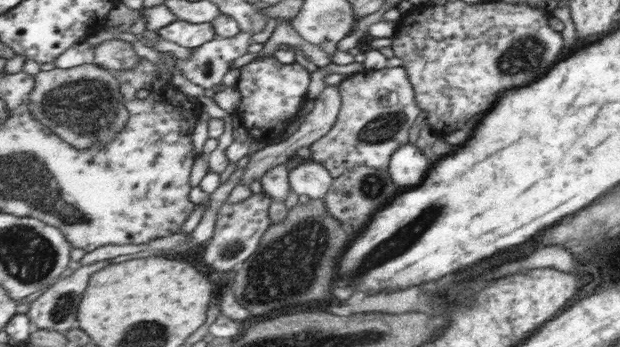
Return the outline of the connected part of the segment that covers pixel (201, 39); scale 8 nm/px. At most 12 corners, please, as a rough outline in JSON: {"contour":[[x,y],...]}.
{"contour":[[183,20],[158,33],[163,39],[189,49],[218,36],[211,23]]}

